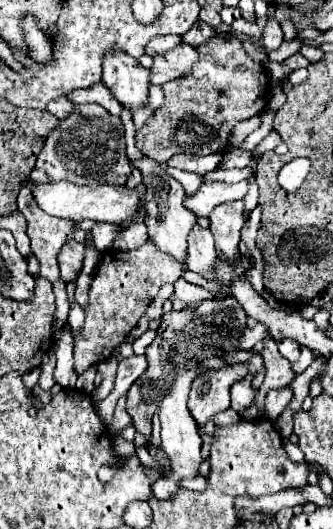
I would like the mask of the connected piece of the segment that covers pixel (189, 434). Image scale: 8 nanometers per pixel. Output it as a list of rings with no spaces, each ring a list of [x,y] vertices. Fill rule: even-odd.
[[[178,371],[176,381],[170,389],[170,393],[164,397],[162,405],[160,405],[160,421],[162,421],[162,449],[166,451],[168,463],[170,463],[170,475],[168,477],[160,477],[152,487],[154,496],[160,500],[167,500],[180,489],[180,481],[182,479],[192,479],[198,477],[198,469],[202,463],[202,437],[198,433],[196,421],[192,419],[188,407],[186,407],[186,399],[188,399],[188,391],[190,391],[190,383],[194,381],[196,373],[194,371]]]

